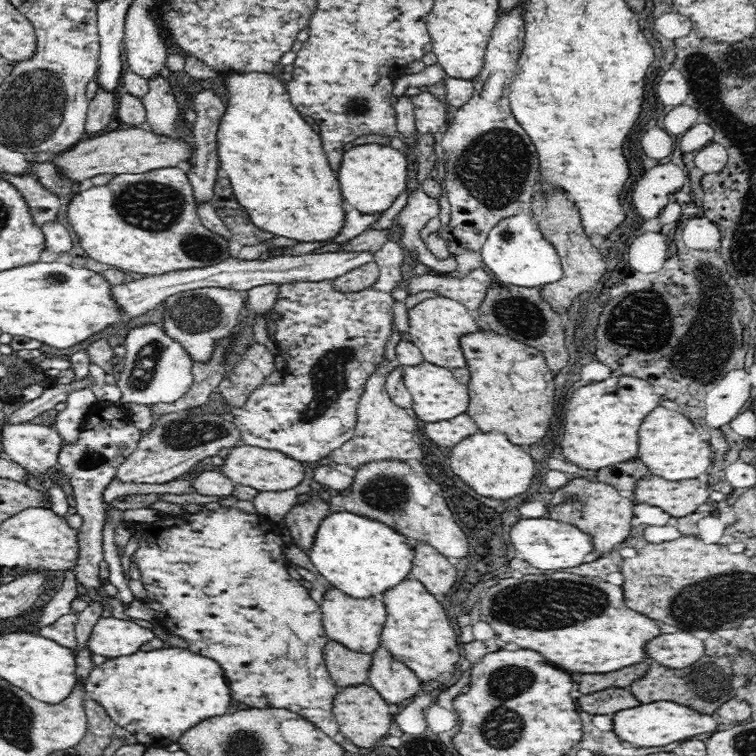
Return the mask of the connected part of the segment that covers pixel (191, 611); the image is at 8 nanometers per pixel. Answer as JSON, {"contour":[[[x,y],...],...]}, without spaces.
{"contour":[[[234,506],[230,508],[218,508],[214,512],[202,508],[196,514],[180,514],[180,516],[162,516],[158,520],[154,520],[152,524],[134,524],[134,538],[140,538],[138,550],[132,556],[132,562],[138,566],[140,574],[142,574],[142,584],[147,592],[146,602],[150,608],[155,611],[156,623],[166,628],[169,633],[174,633],[186,640],[188,650],[194,651],[195,654],[206,655],[207,658],[216,659],[216,662],[223,666],[224,674],[228,674],[227,684],[231,688],[232,698],[243,702],[246,706],[252,708],[285,708],[303,716],[312,724],[322,729],[328,736],[333,737],[339,731],[339,724],[333,715],[333,698],[339,693],[340,688],[334,683],[329,674],[327,664],[325,663],[324,646],[329,638],[325,634],[322,623],[321,606],[318,605],[309,592],[309,589],[298,580],[292,578],[288,573],[288,568],[284,564],[284,542],[282,542],[282,530],[285,526],[280,524],[272,524],[272,520],[260,513],[248,514],[242,512]]]}

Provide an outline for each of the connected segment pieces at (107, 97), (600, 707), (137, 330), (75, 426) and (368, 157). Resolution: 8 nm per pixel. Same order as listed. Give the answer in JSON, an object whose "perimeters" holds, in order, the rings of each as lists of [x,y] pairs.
{"perimeters":[[[[98,86],[94,98],[89,101],[87,118],[85,120],[86,136],[94,136],[95,133],[106,129],[110,122],[110,116],[116,110],[116,96],[114,92],[106,91],[104,87]]],[[[608,688],[596,694],[584,694],[578,700],[578,706],[582,706],[588,714],[614,714],[616,710],[638,706],[636,698],[626,688]]],[[[144,324],[132,328],[125,339],[126,352],[121,367],[117,371],[114,386],[120,388],[121,398],[114,404],[144,404],[155,405],[178,400],[186,394],[193,383],[192,357],[180,345],[180,342],[170,339],[162,324]]],[[[86,386],[86,388],[72,390],[65,402],[67,407],[62,412],[58,412],[54,425],[63,438],[63,442],[74,444],[74,442],[78,442],[80,426],[84,424],[92,404],[96,403],[97,400],[91,387]]],[[[369,143],[345,152],[337,178],[346,202],[363,214],[380,214],[389,209],[406,188],[408,170],[404,151],[382,143]]]]}

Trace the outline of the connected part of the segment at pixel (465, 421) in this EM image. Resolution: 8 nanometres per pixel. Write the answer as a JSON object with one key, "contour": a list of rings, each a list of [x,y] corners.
{"contour":[[[467,412],[456,415],[451,419],[424,424],[425,432],[432,443],[436,443],[441,449],[452,448],[468,435],[476,433],[479,428]]]}

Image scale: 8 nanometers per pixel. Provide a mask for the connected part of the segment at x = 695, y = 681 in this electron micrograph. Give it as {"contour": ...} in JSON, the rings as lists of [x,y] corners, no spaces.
{"contour":[[[705,654],[694,664],[680,670],[670,670],[670,668],[664,668],[658,662],[654,662],[654,664],[650,664],[646,676],[642,676],[636,682],[632,682],[630,692],[642,704],[658,702],[660,698],[664,698],[664,700],[680,702],[680,704],[684,704],[684,706],[688,706],[688,708],[696,712],[712,715],[721,703],[727,700],[728,697],[733,696],[731,676],[724,673],[721,667],[713,662],[716,659],[717,657]]]}

